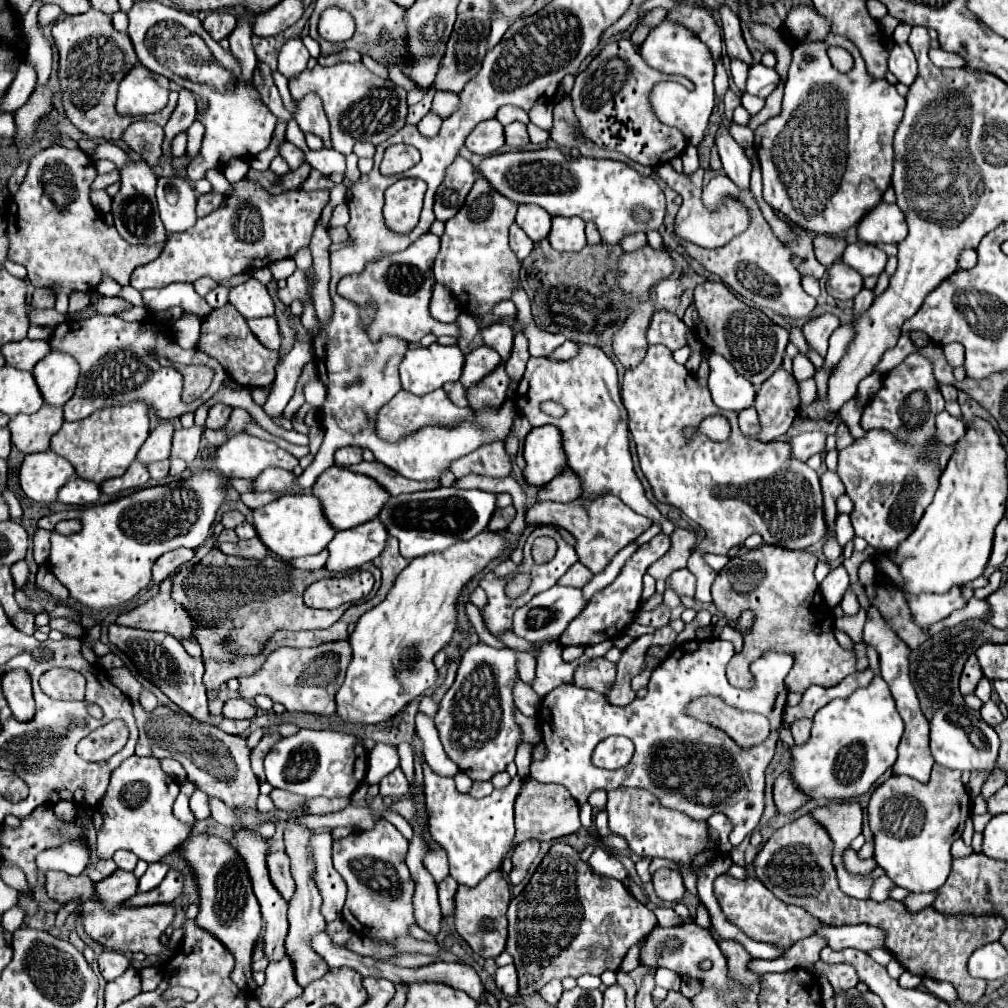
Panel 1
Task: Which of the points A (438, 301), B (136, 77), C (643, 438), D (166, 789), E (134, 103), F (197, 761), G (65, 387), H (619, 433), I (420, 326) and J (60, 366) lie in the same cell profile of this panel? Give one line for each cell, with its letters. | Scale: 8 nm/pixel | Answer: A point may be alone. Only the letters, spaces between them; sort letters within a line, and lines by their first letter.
A
B E
C
D
F
G J
H
I

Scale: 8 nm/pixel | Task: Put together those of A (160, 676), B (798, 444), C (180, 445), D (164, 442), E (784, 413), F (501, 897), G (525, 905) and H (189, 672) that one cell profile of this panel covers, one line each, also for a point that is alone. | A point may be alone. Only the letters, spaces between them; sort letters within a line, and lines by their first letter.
A H
B
C
D
E
F
G

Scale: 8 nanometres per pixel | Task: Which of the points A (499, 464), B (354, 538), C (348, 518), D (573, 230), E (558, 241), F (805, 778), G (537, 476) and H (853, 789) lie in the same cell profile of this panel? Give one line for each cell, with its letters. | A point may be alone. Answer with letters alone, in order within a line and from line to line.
A
B
C
D E
F H
G

